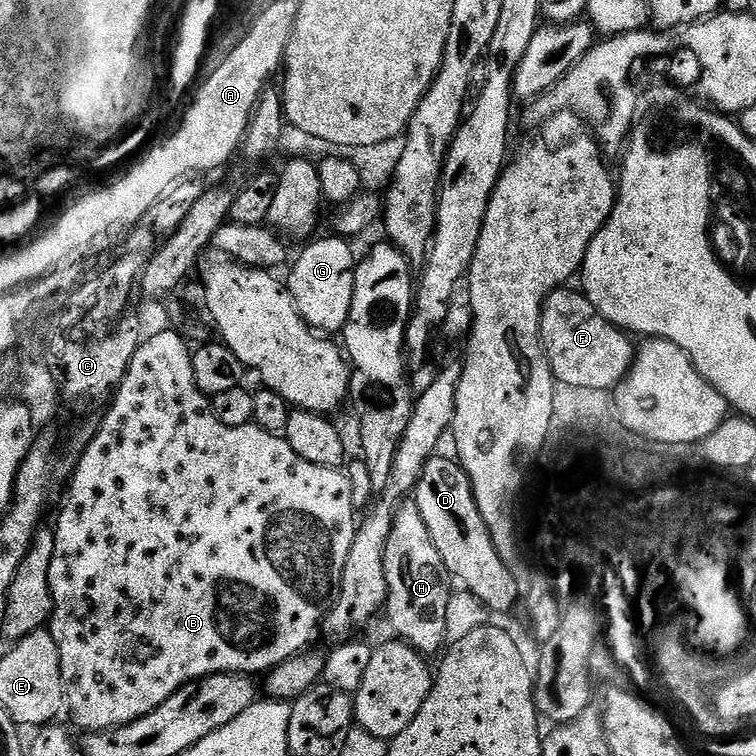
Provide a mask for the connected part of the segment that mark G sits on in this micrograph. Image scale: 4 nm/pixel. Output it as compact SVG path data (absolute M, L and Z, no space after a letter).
M329 234L325 240L313 239L300 254L296 261L293 259L292 273L286 279L286 287L292 296L294 306L298 310L308 327L320 334L332 334L328 332L343 333L346 326L346 318L350 314L350 302L354 298L354 274L358 263L358 256L352 253L352 248L347 239L335 234Z

